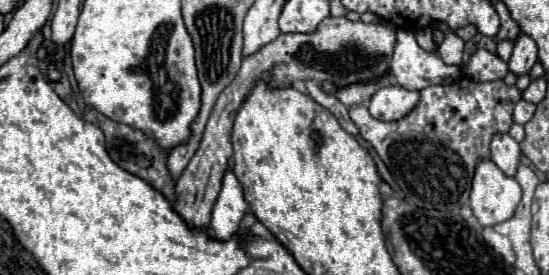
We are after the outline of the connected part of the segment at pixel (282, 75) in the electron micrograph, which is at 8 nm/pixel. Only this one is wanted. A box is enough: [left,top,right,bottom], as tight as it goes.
[175,17,395,229]

